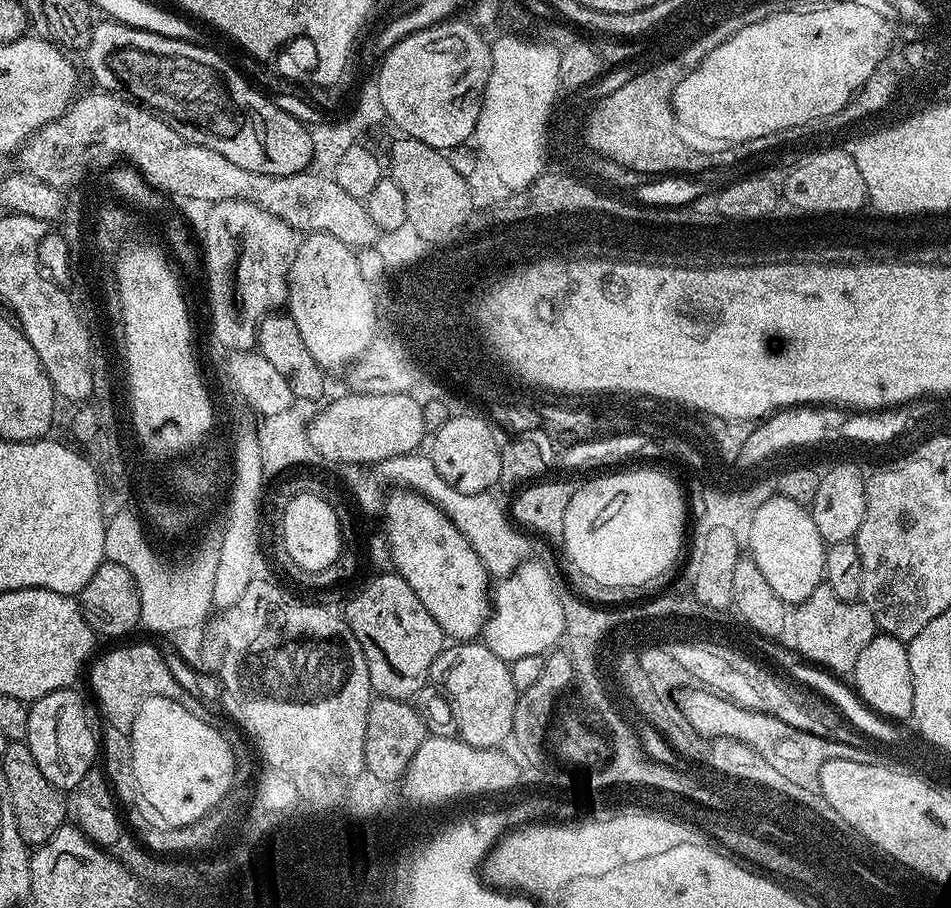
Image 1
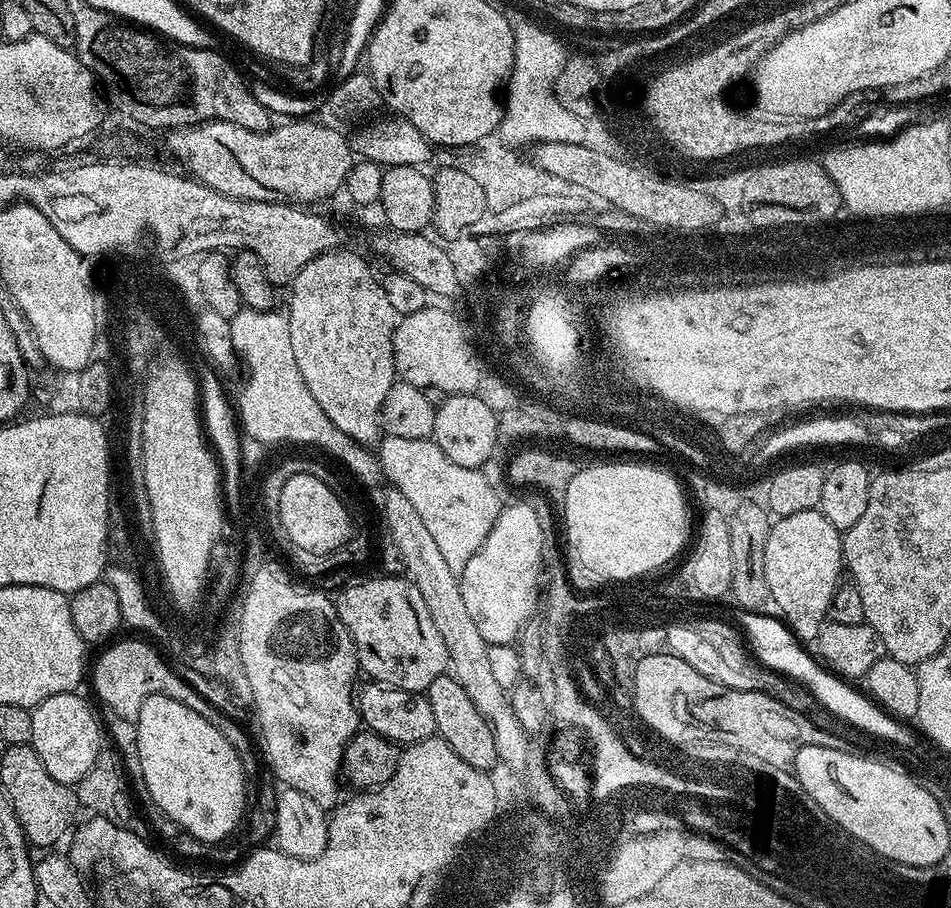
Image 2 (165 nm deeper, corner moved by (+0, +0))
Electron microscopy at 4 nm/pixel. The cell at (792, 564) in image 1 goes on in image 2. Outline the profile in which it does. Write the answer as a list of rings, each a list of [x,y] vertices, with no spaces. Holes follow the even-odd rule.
[[[814,508],[802,510],[802,514],[782,516],[773,523],[772,528],[768,530],[764,553],[766,554],[766,583],[770,585],[772,604],[777,608],[775,611],[779,613],[797,640],[815,641],[820,628],[828,620],[830,598],[834,598],[836,585],[842,580],[840,576],[844,559],[842,533],[834,526],[830,526],[830,522],[826,522],[826,518],[819,510]]]

